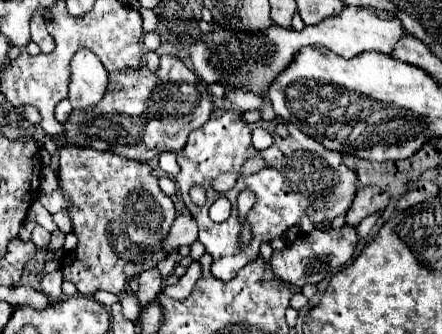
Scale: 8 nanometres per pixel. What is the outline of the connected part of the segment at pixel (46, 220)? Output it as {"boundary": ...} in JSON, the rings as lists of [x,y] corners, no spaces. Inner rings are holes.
{"boundary":[[[35,201],[31,209],[35,211],[35,215],[37,215],[37,223],[39,223],[39,225],[43,225],[43,227],[45,227],[47,231],[51,231],[51,233],[53,233],[53,231],[57,231],[57,225],[53,223],[51,213],[49,213],[49,211],[39,203],[39,201]]]}

